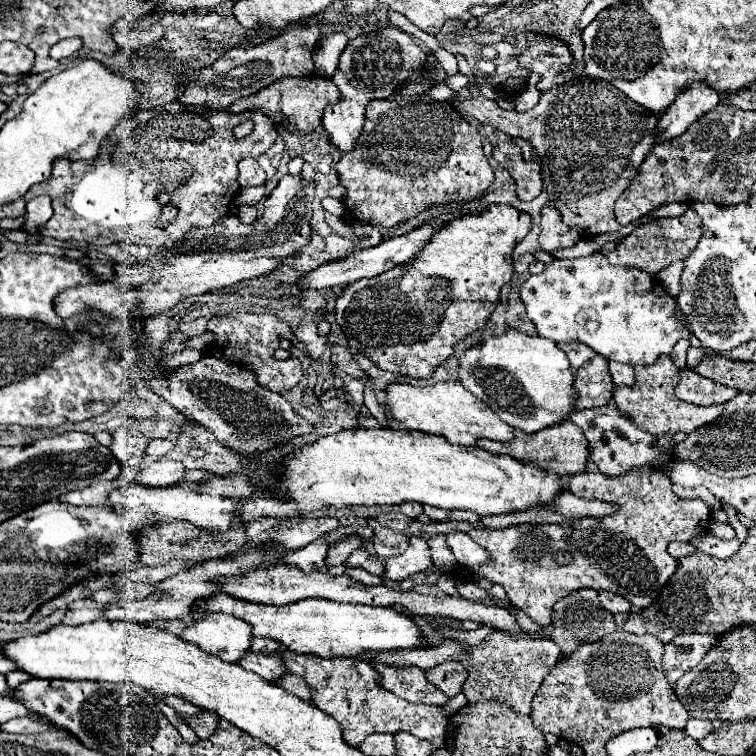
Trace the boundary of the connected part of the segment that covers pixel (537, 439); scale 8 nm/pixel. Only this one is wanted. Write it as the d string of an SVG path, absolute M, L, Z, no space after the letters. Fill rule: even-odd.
M566 420L564 424L554 424L554 428L544 428L534 434L524 434L524 432L516 430L514 440L510 440L508 444L484 440L484 438L478 440L476 444L494 454L508 454L522 462L536 462L540 468L554 472L558 476L582 472L586 466L586 458L588 458L588 440L584 440L584 434L580 432L580 428L576 428L576 424L572 424L570 420Z

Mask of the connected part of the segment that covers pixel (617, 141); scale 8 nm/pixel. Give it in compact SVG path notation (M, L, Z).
M578 74L574 80L554 86L552 90L540 94L540 102L528 112L502 110L494 100L488 100L482 96L470 98L470 100L460 100L452 96L448 102L460 114L474 116L482 124L490 124L492 128L498 128L514 138L524 138L532 144L532 148L542 160L544 190L550 196L550 204L558 208L562 222L568 228L576 230L582 238L596 236L600 232L618 232L622 228L614 216L614 202L628 188L644 156L656 144L656 136L652 136L652 132L660 122L660 114L640 108L640 104L628 100L628 96L624 96L618 88L614 88L606 80L590 78L586 74Z

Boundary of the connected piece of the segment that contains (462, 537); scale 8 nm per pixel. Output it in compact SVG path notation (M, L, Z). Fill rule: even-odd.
M454 532L448 536L446 542L448 542L450 550L454 552L460 566L474 568L480 564L488 564L488 552L484 548L480 548L480 544L476 544L468 534Z

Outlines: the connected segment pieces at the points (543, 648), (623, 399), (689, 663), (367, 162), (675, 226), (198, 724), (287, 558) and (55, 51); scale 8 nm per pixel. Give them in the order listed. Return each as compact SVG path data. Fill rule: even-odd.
M492 632L486 640L474 648L468 648L456 640L446 640L432 648L424 650L398 650L398 652L382 652L374 658L374 662L382 662L388 666L418 666L418 668L434 668L438 662L460 660L469 676L462 687L468 696L468 702L486 702L500 700L506 702L512 710L528 714L532 710L532 700L542 680L548 676L552 666L558 662L560 648L550 638L528 638L528 636L508 636L506 632Z
M660 356L656 364L640 366L636 368L636 384L632 388L614 388L614 400L618 410L628 416L638 428L644 428L646 432L652 432L654 436L662 434L674 434L674 432L686 432L690 434L698 426L704 426L708 422L714 422L722 414L722 406L694 406L684 404L682 400L676 400L674 386L680 382L680 370L672 362L670 356Z
M696 632L676 636L676 640L664 644L664 676L668 680L668 686L674 688L684 672L694 668L714 644L716 636L704 636Z
M426 96L372 100L366 108L366 124L352 152L346 152L336 164L340 184L348 190L344 198L350 222L374 222L382 228L406 222L430 206L446 202L468 202L486 192L494 180L494 170L482 150L482 136L476 126L468 124L448 102L436 102Z
M692 210L678 218L658 218L648 224L638 226L632 234L628 234L612 252L608 252L608 260L612 264L624 264L624 266L634 266L640 270L646 270L650 274L660 272L662 268L670 266L676 260L686 258L698 244L702 236L702 226L700 226L700 216Z
M202 712L198 716L182 716L182 718L198 734L198 738L208 738L218 726L218 716L214 712Z
M324 534L320 538L316 538L312 544L300 548L300 550L294 550L294 552L288 552L282 556L282 562L288 564L288 566L296 566L300 568L302 572L316 572L316 570L322 570L324 564L326 564L326 554L328 554L328 546L330 546L332 538L330 534Z
M68 38L55 44L50 50L50 56L54 60L60 61L63 58L70 57L80 48L80 40L78 38Z

